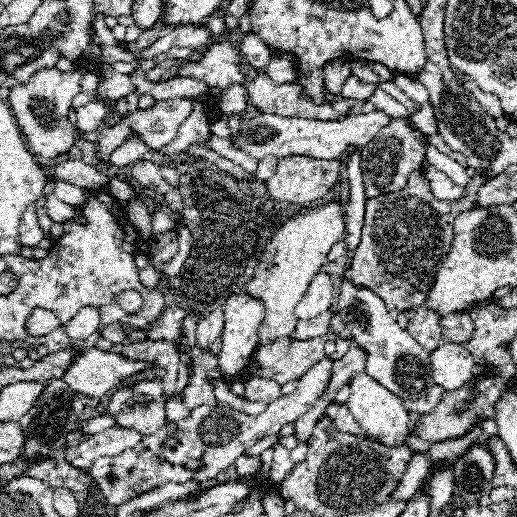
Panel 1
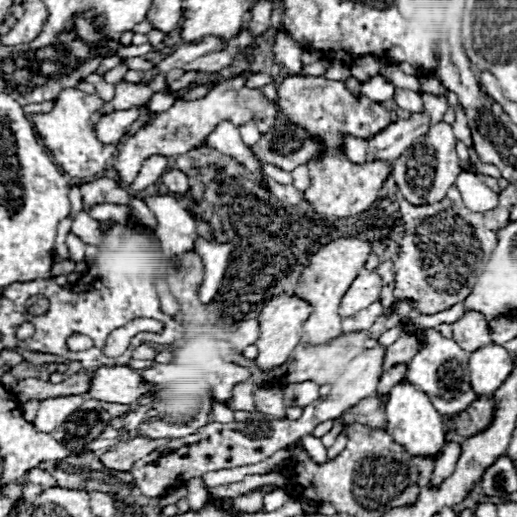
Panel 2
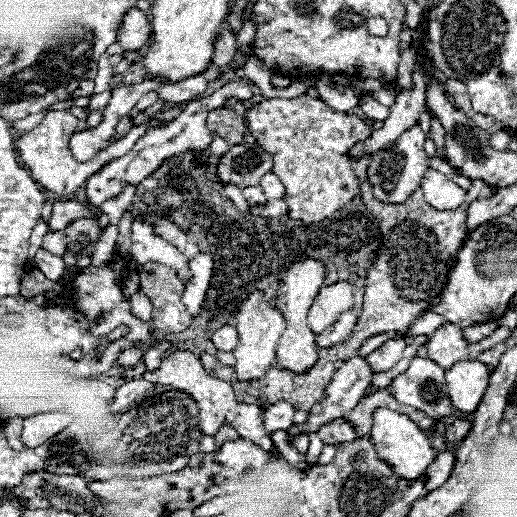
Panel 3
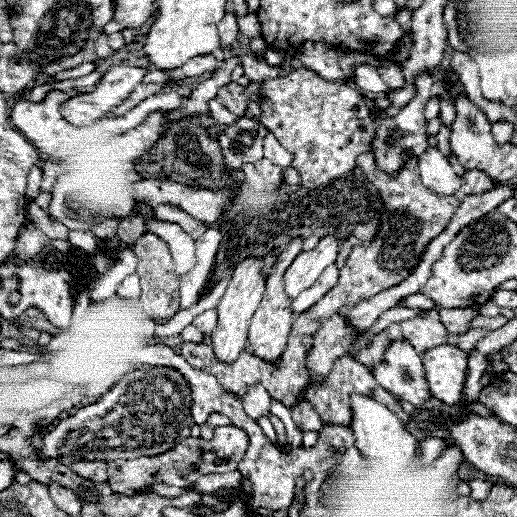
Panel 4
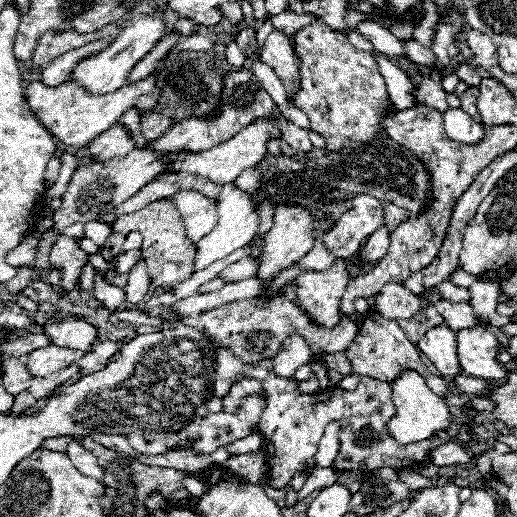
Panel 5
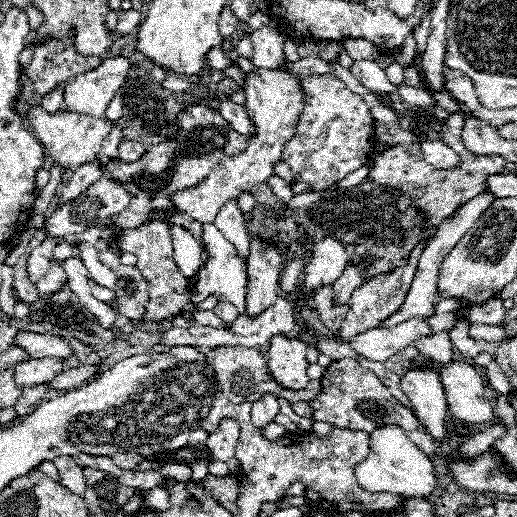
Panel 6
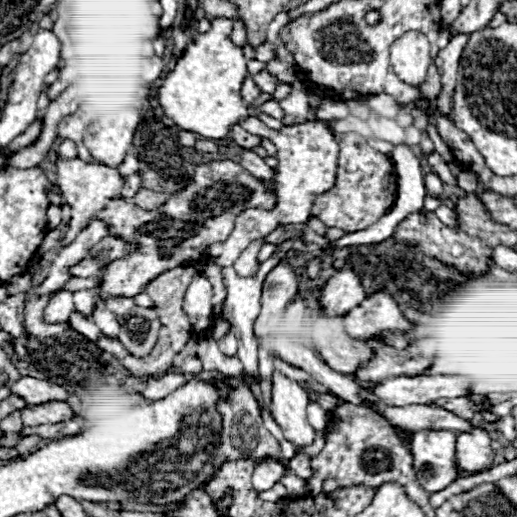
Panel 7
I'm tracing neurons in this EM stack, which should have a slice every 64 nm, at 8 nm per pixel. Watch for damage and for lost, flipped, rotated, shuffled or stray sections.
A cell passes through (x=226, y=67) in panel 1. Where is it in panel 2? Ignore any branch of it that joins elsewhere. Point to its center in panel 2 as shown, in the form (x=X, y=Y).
(x=258, y=79)

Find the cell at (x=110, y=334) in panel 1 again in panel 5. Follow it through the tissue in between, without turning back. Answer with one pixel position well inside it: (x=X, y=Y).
(x=138, y=280)

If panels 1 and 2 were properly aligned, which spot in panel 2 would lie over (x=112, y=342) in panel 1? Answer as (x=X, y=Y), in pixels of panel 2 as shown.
(x=141, y=362)

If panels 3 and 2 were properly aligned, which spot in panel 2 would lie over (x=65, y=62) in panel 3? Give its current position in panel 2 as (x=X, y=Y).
(x=84, y=42)

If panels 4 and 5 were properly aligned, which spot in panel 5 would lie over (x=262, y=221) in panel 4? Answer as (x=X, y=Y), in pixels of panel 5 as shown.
(x=286, y=180)

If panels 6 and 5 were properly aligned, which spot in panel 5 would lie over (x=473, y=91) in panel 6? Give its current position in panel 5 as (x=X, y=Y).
(x=492, y=57)

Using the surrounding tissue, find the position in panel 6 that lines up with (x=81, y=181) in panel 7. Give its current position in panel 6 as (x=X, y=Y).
(x=64, y=139)

